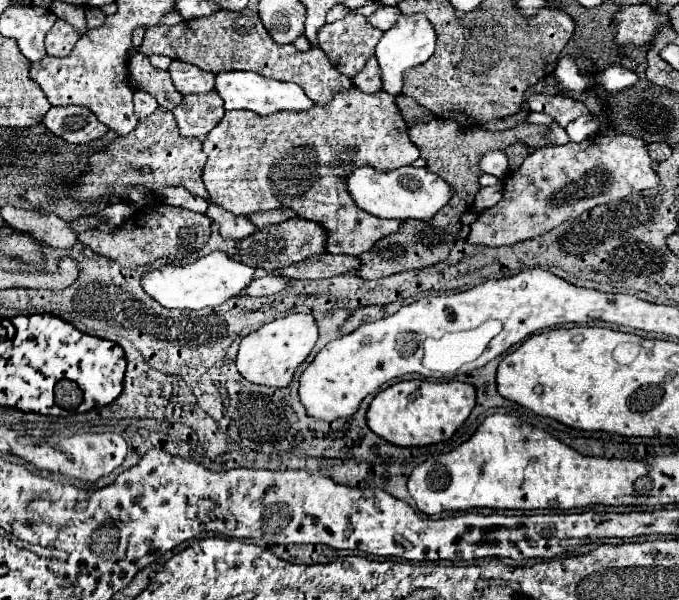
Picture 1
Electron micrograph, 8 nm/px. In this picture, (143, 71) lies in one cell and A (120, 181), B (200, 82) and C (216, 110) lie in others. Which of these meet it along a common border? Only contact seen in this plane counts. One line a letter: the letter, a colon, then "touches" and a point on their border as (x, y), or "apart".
A: touches (165, 108)
B: touches (173, 83)
C: touches (179, 103)

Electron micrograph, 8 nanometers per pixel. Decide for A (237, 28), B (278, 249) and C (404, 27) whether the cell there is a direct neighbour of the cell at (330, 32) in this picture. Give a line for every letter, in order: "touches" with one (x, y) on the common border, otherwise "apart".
A: touches (332, 63)
B: apart
C: touches (376, 46)

